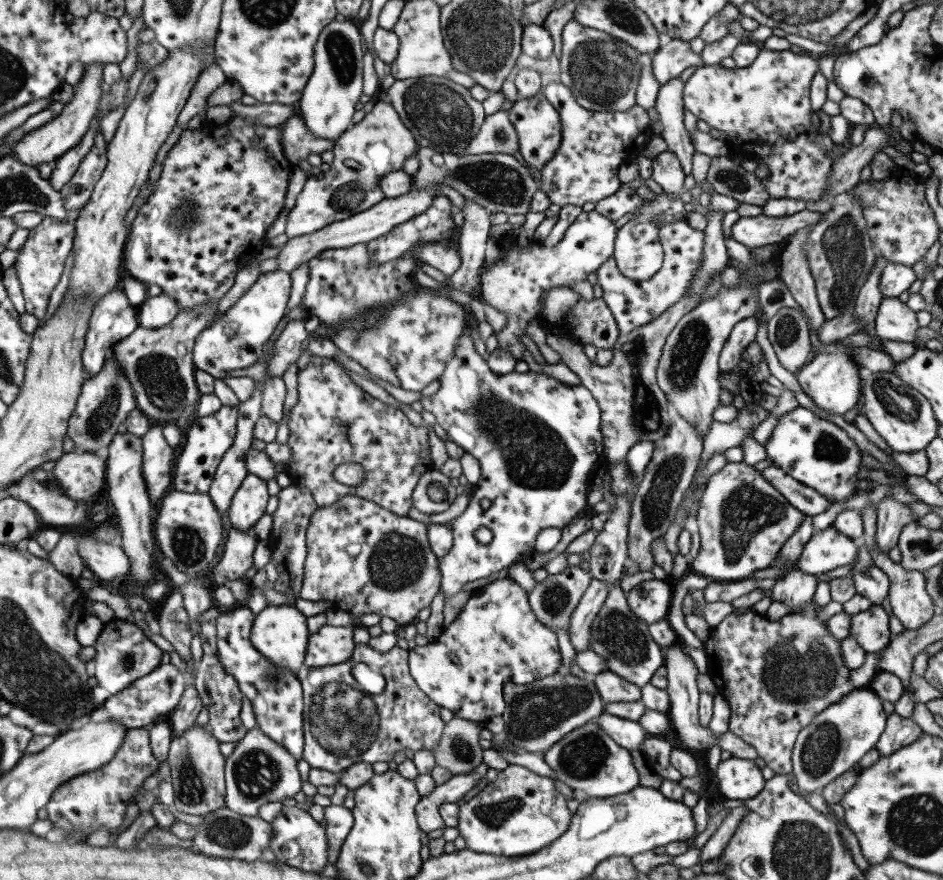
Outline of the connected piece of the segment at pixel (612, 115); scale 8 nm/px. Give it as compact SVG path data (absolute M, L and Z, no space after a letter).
M560 82L547 84L541 92L559 116L561 140L559 148L539 170L538 190L544 192L550 204L555 204L560 208L567 205L581 207L586 202L595 204L599 200L614 194L621 185L618 179L619 167L639 157L640 152L646 146L646 142L653 135L649 129L650 120L647 117L646 110L637 104L627 111L595 112L586 110L575 103L575 98Z

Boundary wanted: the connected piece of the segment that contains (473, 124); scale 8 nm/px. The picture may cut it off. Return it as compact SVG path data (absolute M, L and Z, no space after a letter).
M421 76L395 80L385 91L385 97L415 143L437 153L463 153L486 118L482 105L470 98L468 89L448 79Z

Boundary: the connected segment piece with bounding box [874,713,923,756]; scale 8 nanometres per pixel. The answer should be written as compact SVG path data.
M890 713L885 719L883 732L879 735L874 747L880 755L889 756L899 748L913 743L921 734L923 732L914 720Z

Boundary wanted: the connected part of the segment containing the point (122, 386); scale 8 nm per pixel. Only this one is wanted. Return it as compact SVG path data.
M111 350L107 352L101 370L91 379L83 381L71 416L67 419L66 435L73 441L73 452L95 452L105 448L117 432L119 424L124 422L127 413L137 408L129 381L114 364Z

